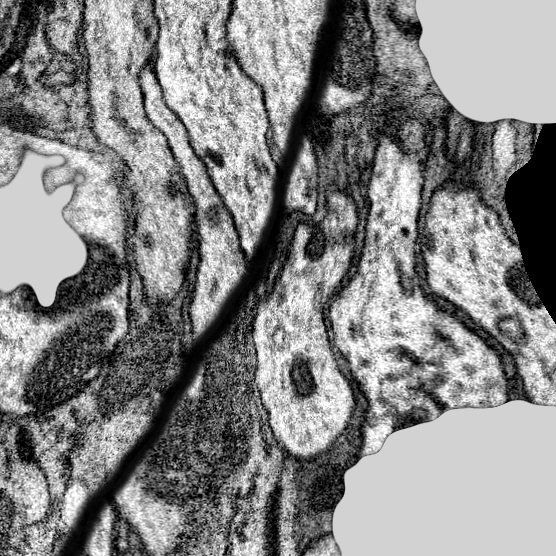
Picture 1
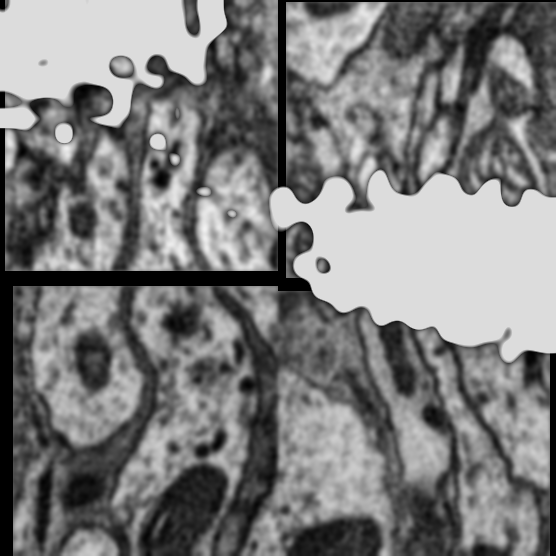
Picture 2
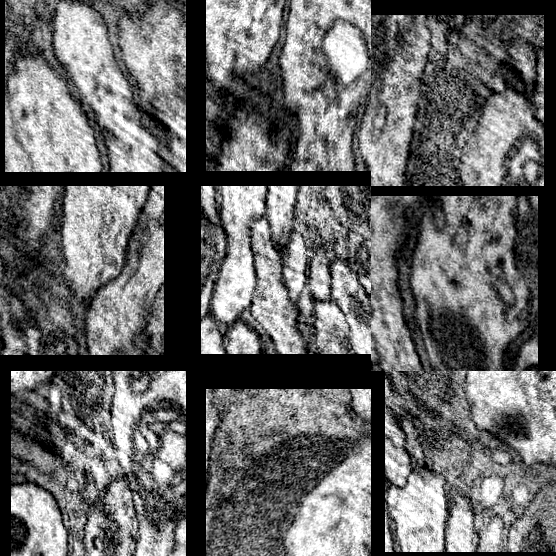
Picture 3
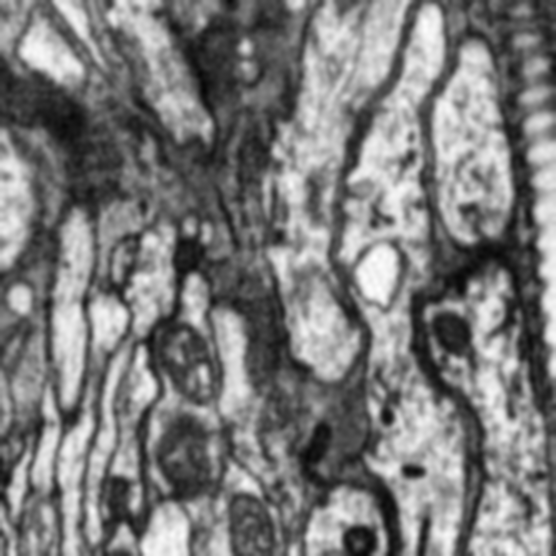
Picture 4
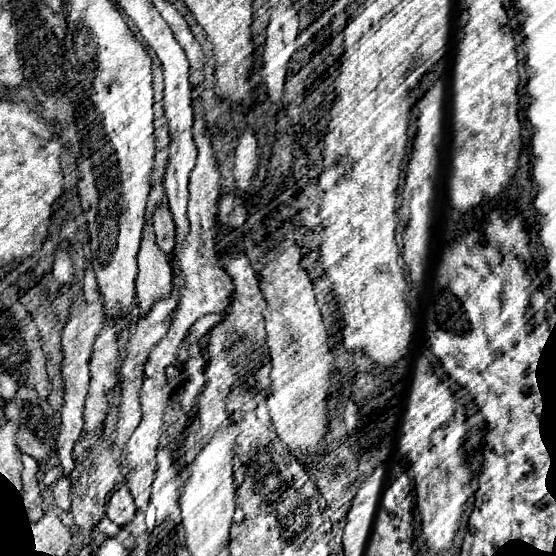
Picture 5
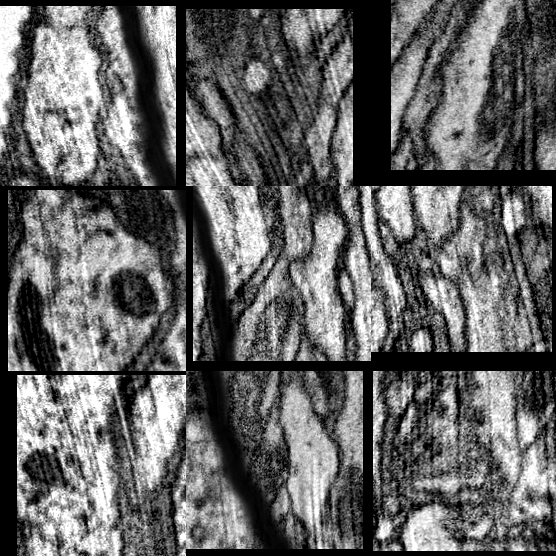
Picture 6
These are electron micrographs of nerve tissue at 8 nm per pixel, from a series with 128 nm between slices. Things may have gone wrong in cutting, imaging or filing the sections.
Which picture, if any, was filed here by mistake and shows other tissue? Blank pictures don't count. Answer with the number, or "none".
none

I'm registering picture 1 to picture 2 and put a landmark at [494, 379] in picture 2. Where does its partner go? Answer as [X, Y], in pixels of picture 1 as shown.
[221, 130]

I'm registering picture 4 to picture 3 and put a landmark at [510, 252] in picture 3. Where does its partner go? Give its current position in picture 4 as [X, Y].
[377, 422]

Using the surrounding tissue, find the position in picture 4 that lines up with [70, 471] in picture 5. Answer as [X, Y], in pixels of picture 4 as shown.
[18, 482]

